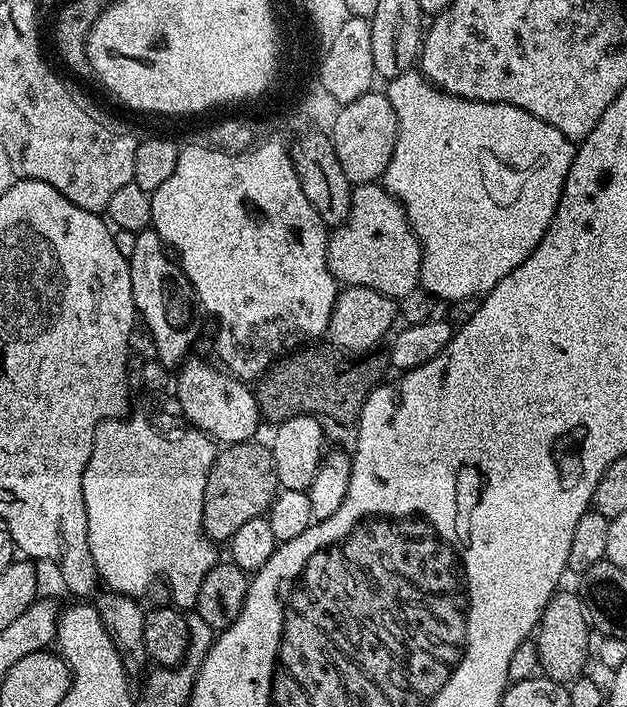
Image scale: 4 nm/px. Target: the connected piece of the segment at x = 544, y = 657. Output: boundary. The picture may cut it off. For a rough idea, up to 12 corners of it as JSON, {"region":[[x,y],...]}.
{"region":[[560,590],[538,616],[540,672],[567,685],[590,660],[590,616]]}

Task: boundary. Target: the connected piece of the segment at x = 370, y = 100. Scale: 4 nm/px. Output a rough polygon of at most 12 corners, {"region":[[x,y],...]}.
{"region":[[373,90],[343,105],[330,139],[353,186],[390,166],[398,118]]}

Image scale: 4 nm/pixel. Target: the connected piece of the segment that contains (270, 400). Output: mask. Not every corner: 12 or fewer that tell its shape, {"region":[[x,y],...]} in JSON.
{"region":[[304,346],[255,385],[260,415],[355,425],[383,355]]}

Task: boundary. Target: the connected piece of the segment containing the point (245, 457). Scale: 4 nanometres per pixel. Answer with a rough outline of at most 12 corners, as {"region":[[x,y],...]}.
{"region":[[221,447],[202,522],[208,539],[264,516],[280,488],[271,447]]}

